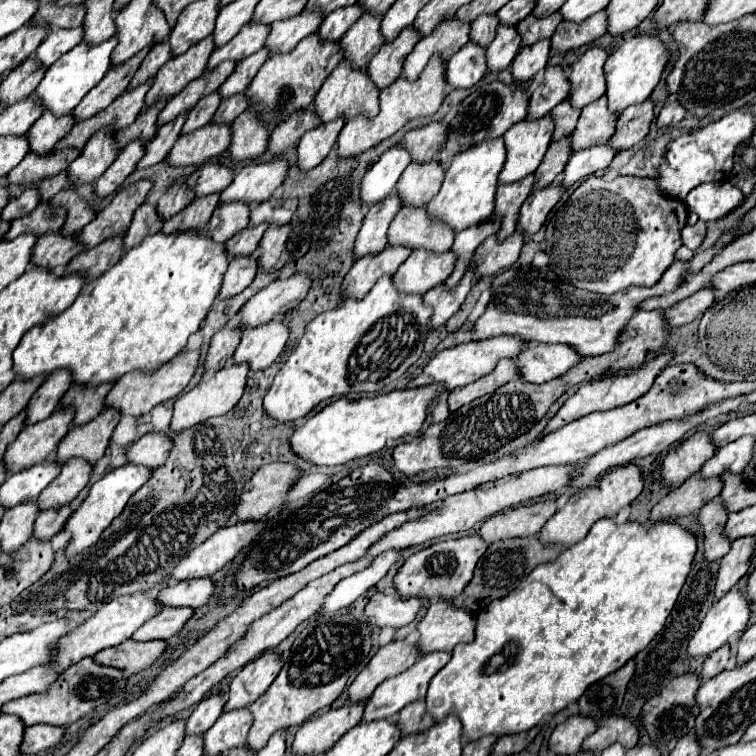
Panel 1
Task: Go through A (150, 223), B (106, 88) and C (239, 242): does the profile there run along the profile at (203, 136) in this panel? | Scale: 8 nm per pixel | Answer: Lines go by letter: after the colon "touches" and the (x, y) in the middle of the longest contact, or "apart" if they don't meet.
A: apart
B: apart
C: apart

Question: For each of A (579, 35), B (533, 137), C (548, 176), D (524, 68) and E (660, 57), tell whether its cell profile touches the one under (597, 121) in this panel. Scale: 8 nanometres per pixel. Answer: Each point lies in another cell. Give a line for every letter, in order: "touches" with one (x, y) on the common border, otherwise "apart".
A: apart
B: apart
C: touches (569, 145)
D: apart
E: touches (607, 106)

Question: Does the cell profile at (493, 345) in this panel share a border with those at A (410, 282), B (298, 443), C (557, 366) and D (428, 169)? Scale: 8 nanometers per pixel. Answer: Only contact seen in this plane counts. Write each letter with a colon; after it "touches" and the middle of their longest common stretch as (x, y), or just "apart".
A: apart
B: touches (430, 383)
C: touches (522, 350)
D: apart

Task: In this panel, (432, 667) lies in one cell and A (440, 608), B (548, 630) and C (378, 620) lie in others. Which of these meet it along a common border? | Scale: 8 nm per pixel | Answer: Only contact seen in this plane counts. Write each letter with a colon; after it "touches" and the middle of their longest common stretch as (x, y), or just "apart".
A: touches (435, 652)
B: touches (435, 674)
C: apart

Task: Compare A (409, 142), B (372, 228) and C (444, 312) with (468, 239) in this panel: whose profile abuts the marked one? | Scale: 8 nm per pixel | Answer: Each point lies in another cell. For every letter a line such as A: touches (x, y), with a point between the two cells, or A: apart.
A: apart
B: apart
C: touches (457, 282)

